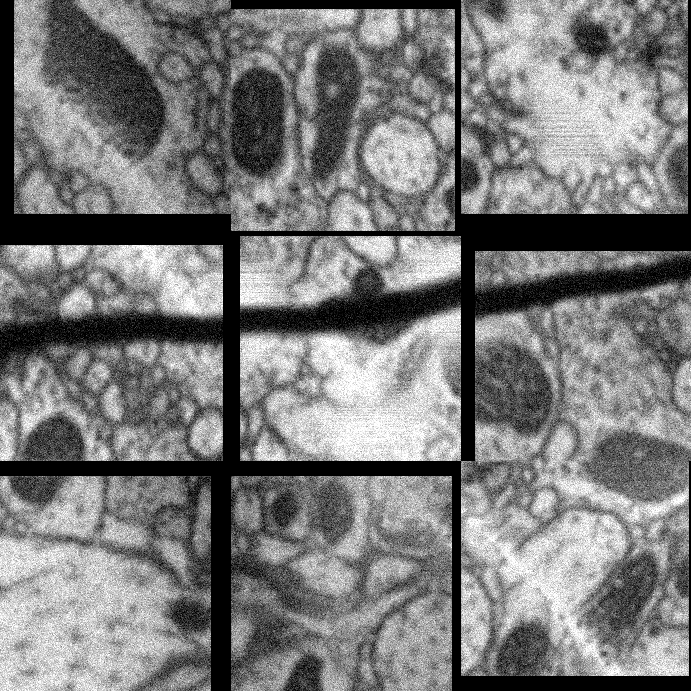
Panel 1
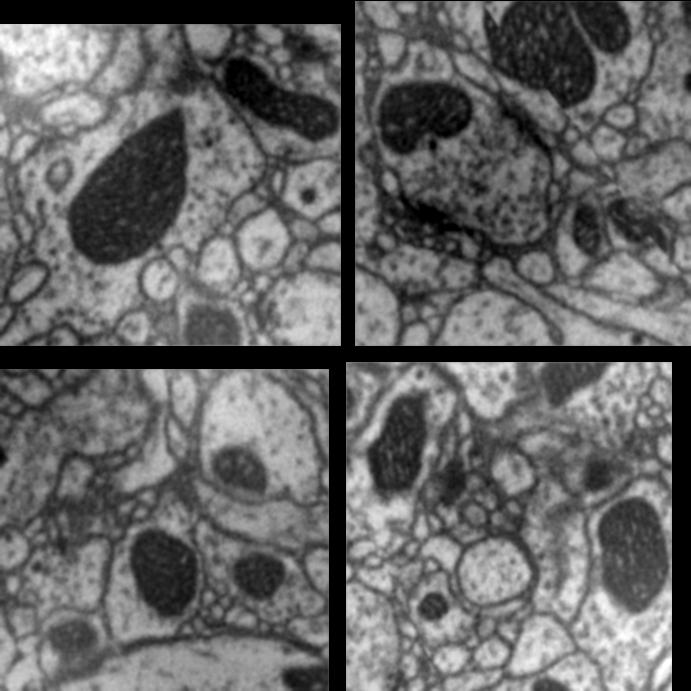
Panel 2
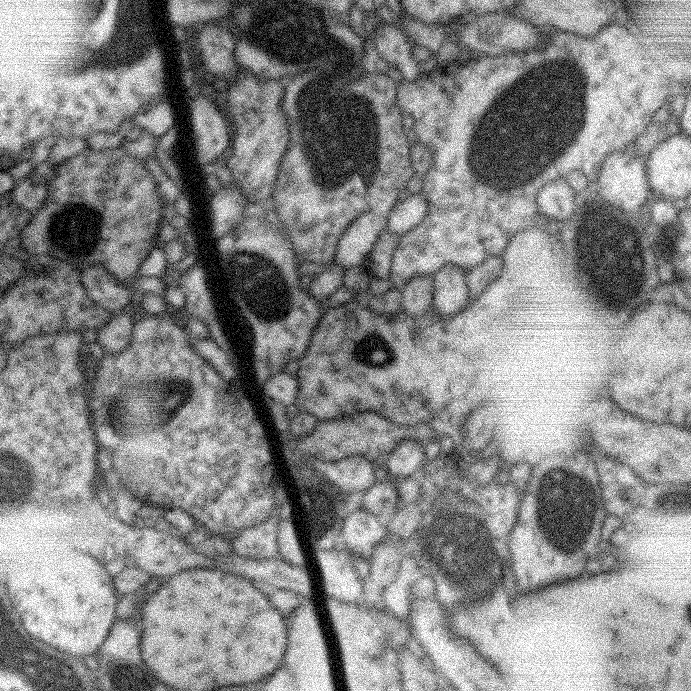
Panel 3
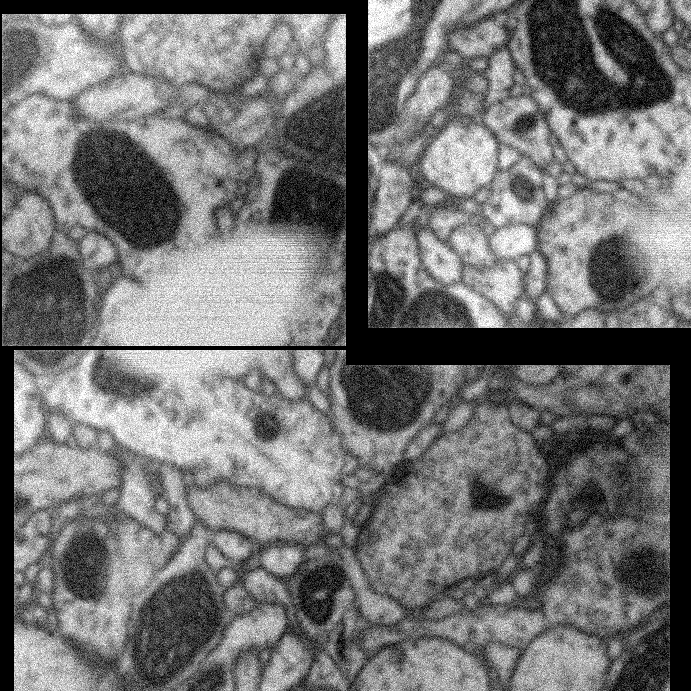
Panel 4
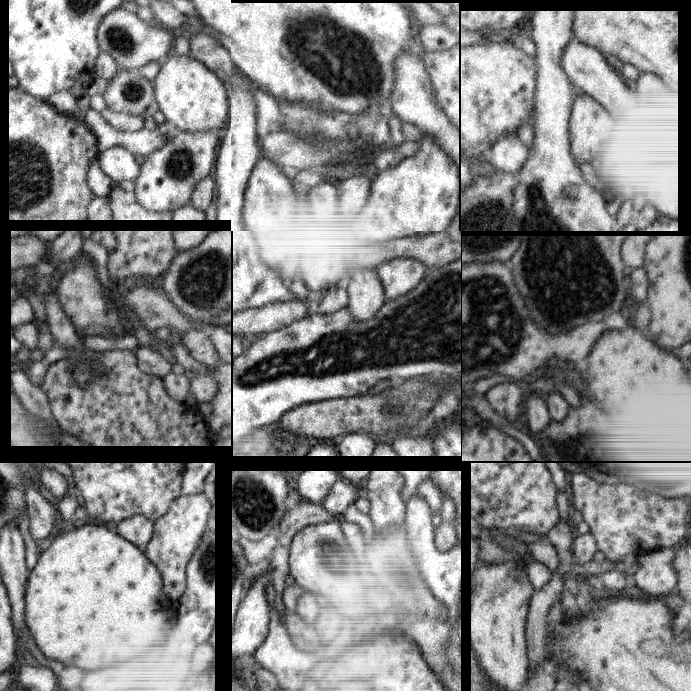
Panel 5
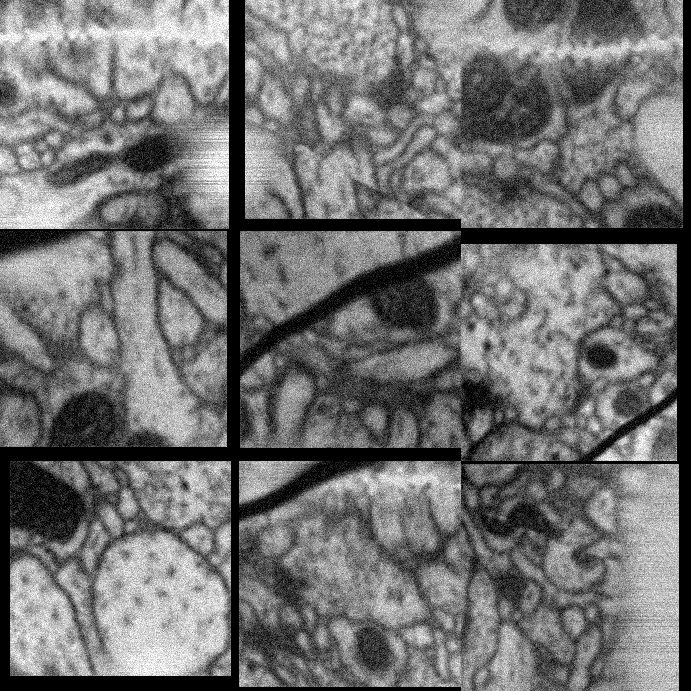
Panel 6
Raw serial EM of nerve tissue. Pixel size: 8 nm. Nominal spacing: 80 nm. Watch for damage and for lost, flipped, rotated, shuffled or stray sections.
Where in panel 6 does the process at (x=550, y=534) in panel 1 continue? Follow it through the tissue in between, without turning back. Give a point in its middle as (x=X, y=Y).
(x=39, y=634)

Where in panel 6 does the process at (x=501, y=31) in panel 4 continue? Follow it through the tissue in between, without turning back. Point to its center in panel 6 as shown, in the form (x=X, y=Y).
(x=629, y=290)

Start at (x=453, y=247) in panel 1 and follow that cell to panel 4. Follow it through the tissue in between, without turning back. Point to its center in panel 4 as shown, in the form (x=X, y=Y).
(x=513, y=243)

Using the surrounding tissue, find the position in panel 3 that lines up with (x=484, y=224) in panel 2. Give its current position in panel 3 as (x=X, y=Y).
(x=203, y=503)

